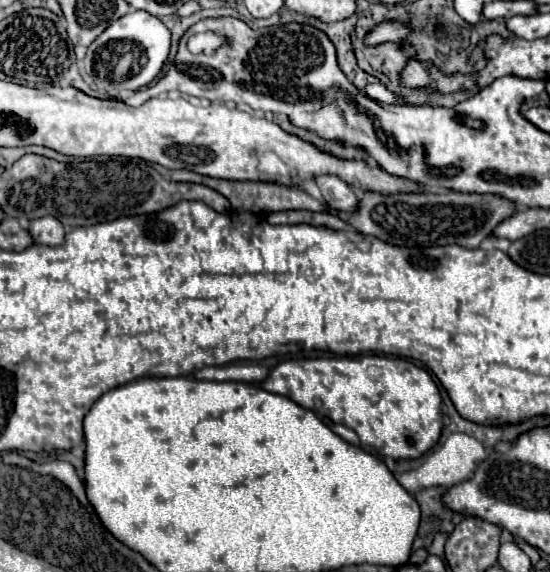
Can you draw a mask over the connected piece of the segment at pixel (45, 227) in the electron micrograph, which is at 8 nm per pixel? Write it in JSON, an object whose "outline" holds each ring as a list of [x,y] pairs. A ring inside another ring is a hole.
{"outline":[[[39,218],[37,222],[31,222],[29,232],[37,244],[45,246],[63,246],[65,244],[65,228],[57,218]]]}

